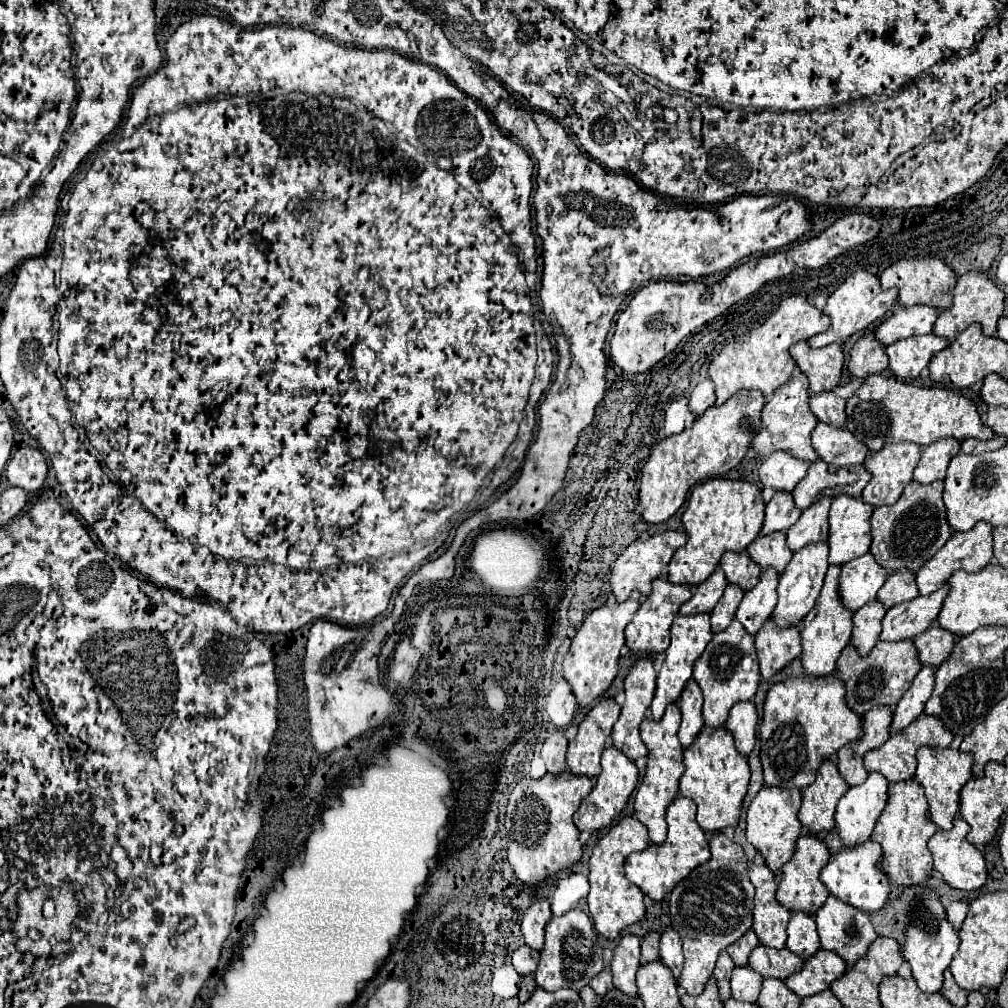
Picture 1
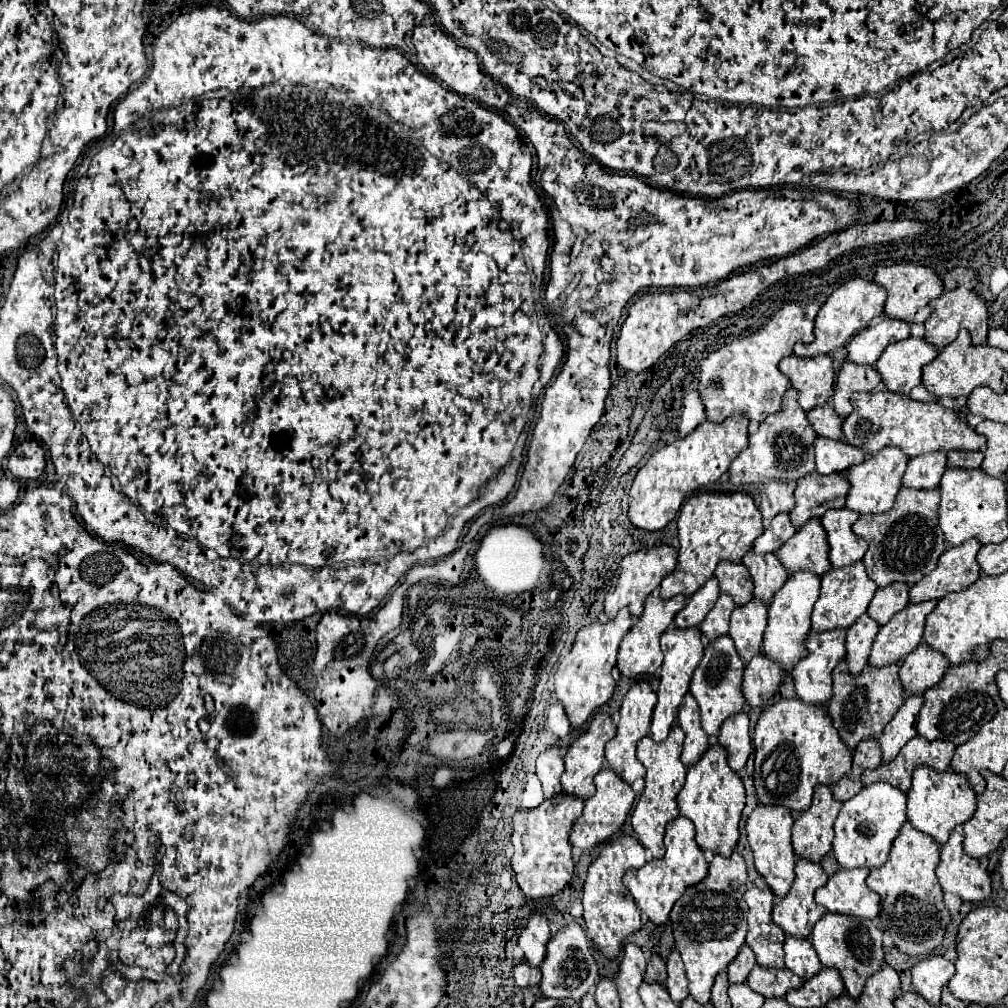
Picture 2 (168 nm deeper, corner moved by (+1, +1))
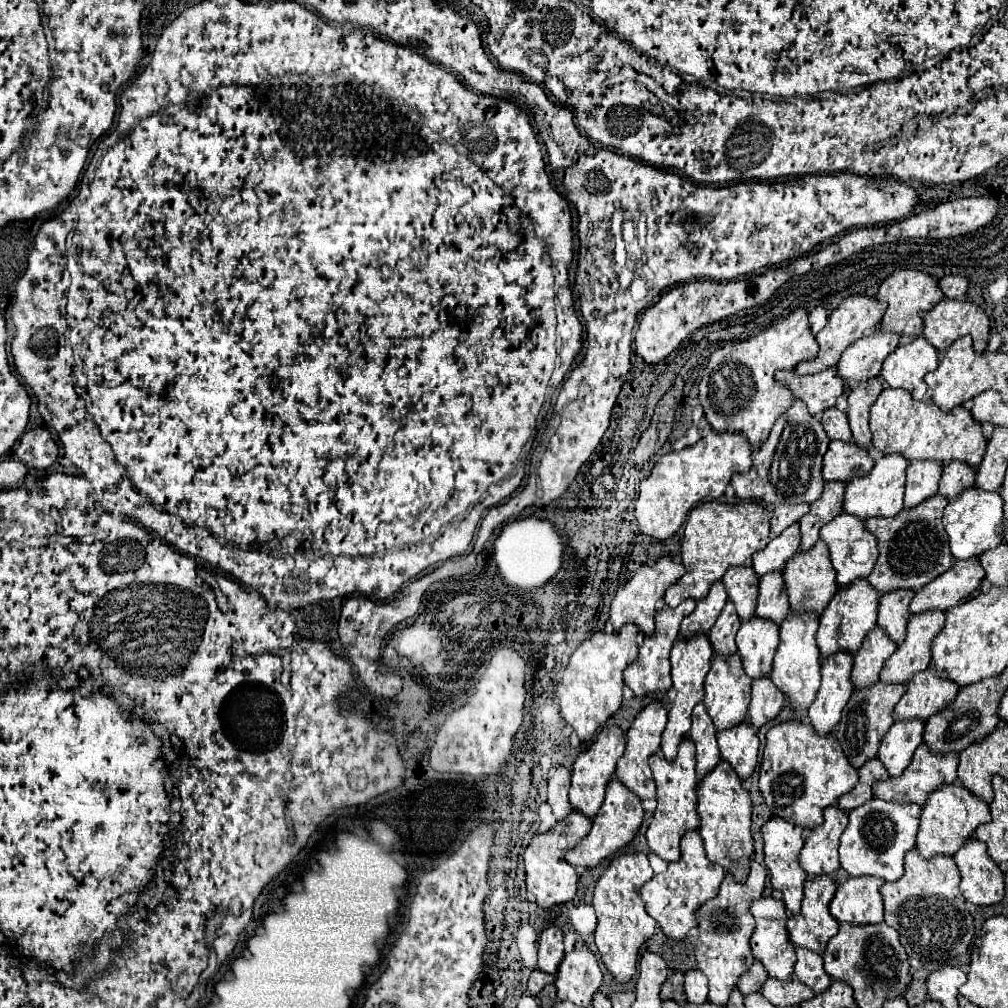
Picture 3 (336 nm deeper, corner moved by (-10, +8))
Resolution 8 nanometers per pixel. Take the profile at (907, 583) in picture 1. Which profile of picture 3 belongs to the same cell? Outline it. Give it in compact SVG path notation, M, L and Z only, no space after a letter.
M898 589L892 593L884 593L880 597L880 607L878 607L878 625L886 631L886 635L900 645L906 637L906 623L910 617L908 605L914 597L914 591L910 589Z

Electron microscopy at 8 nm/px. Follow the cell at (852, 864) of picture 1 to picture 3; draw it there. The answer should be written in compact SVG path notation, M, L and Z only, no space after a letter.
M850 877L838 887L830 913L840 923L872 925L882 921L882 879L878 877Z

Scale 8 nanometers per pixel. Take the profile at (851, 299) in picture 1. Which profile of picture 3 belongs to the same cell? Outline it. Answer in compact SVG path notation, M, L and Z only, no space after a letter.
M852 295L852 297L846 297L840 307L836 311L832 311L832 315L828 317L828 323L826 327L816 335L816 341L820 345L820 351L818 351L818 357L812 359L812 361L804 361L800 363L794 371L796 375L814 375L814 373L820 373L832 365L838 363L842 351L852 345L856 339L860 339L864 333L868 333L872 327L876 327L884 315L884 309L886 305L880 303L878 299L872 299L872 297L866 297L866 295Z

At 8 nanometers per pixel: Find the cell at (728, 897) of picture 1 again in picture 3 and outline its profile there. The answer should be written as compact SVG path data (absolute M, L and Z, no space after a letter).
M756 861L750 863L752 871L746 883L736 883L730 875L722 881L720 893L704 903L698 913L698 939L696 939L696 967L708 977L710 981L710 1003L726 1007L730 993L736 989L738 979L742 973L750 969L750 963L754 963L754 957L750 953L750 935L754 929L754 919L750 915L750 903L754 899L762 897L764 883L766 883L766 871Z

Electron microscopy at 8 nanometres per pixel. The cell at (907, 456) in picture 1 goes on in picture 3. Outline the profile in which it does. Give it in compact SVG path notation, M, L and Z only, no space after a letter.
M884 455L876 461L874 469L866 477L854 477L846 485L844 513L850 513L862 521L870 517L894 517L902 511L904 501L904 477L908 461L902 455Z

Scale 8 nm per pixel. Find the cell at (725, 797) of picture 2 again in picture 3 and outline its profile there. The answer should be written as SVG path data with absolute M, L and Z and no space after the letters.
M720 761L718 767L698 785L698 815L702 821L700 837L708 859L724 867L734 881L746 881L750 873L750 857L754 853L754 841L750 835L752 803L750 793L744 789L734 769L730 769L730 763Z

